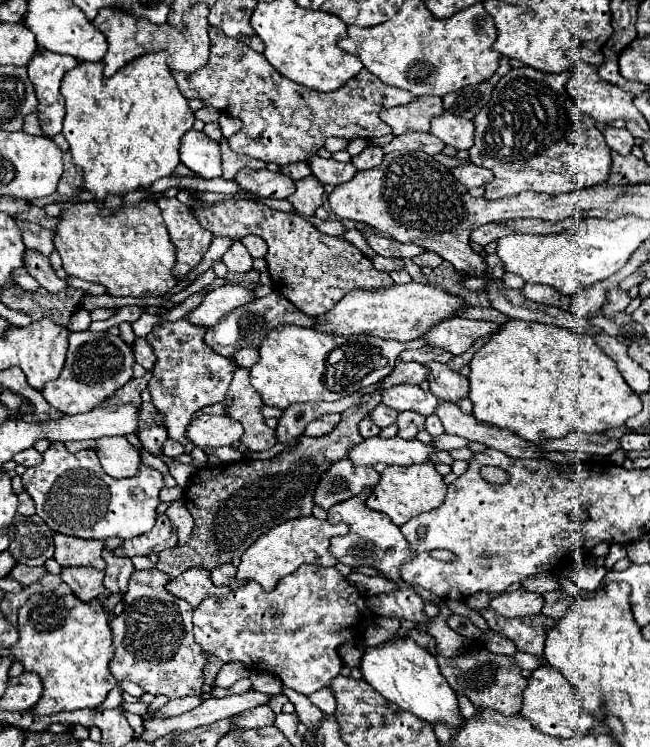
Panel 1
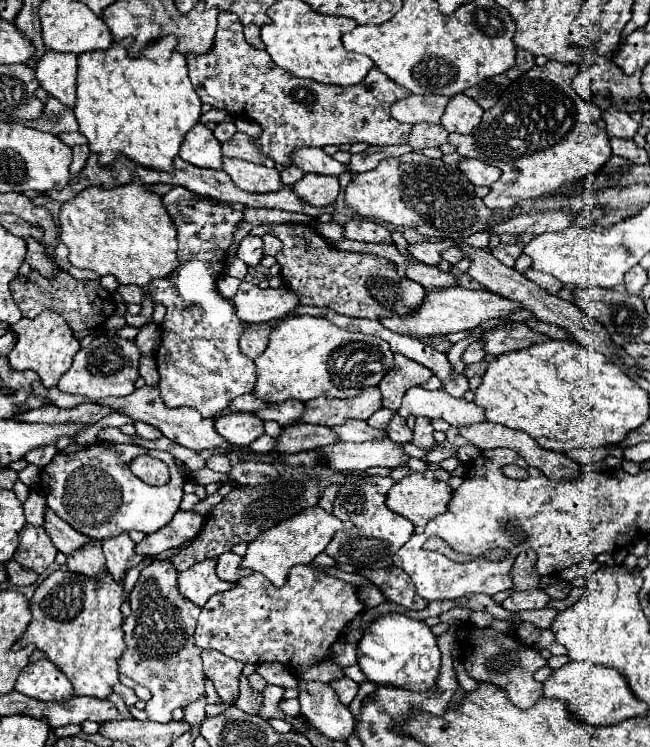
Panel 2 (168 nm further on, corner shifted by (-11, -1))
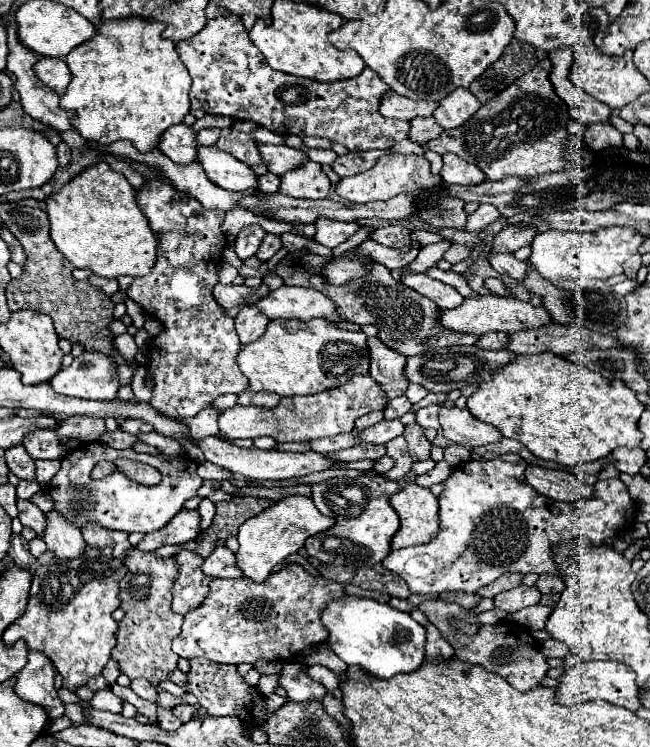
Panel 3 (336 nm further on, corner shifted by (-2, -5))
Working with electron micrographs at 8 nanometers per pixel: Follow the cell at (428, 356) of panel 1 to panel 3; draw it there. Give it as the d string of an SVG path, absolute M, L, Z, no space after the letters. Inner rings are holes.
M489 333L489 335L483 335L477 343L477 347L481 349L503 349L507 347L507 341L509 341L509 335L505 333Z

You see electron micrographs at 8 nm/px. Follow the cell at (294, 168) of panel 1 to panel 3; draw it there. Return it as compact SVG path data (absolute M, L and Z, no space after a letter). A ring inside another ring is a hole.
M265 173L265 175L257 177L257 187L261 193L277 193L279 191L279 177Z

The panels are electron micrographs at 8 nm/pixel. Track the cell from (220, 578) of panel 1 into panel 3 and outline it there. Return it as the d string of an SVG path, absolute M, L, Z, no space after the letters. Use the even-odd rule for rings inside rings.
M217 547L209 557L203 559L201 571L211 577L241 577L243 573L235 565L235 555L227 547Z

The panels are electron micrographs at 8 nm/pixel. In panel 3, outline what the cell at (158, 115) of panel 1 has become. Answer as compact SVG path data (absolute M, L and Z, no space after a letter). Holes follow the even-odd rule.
M105 19L97 23L95 35L89 41L81 43L65 57L73 79L67 91L61 95L61 109L73 115L73 127L81 133L83 139L91 139L105 145L119 139L127 139L141 153L147 153L149 149L155 149L159 145L159 137L167 127L181 123L183 117L189 113L191 77L175 51L175 43L171 39L161 37L163 29L165 25L155 19Z

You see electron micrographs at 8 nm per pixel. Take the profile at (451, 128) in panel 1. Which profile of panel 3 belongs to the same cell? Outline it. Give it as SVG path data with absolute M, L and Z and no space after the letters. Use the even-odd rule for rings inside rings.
M455 89L439 101L439 107L435 109L433 117L443 129L455 129L463 125L479 107L479 99L469 89Z

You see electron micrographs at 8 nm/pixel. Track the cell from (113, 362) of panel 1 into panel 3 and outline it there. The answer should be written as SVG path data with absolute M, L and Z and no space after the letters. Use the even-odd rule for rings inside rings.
M81 353L73 359L73 363L59 371L49 385L69 397L81 399L115 399L119 389L117 379L117 363L103 357L101 353Z

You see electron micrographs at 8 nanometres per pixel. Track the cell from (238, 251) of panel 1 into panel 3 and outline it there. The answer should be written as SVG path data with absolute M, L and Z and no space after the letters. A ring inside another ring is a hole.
M259 225L243 227L239 231L237 239L235 239L235 253L237 253L237 257L243 261L243 259L255 255L259 245L261 245L261 241L263 241L263 237L265 237L265 231Z

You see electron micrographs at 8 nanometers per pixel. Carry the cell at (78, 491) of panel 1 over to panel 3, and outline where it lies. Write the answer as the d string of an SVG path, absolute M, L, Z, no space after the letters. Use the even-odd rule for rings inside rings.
M83 443L71 453L67 453L61 461L61 469L49 483L51 499L55 501L55 509L63 513L63 517L71 517L75 525L85 525L87 521L95 521L105 529L125 531L125 533L151 533L165 527L181 509L183 503L197 495L197 489L203 485L203 479L197 475L197 463L187 457L163 457L163 455L147 455L135 453L133 449L111 449L103 443ZM113 459L139 459L163 475L159 485L141 485L129 479L121 471L113 471L101 481L91 479L91 469L99 461L113 461Z

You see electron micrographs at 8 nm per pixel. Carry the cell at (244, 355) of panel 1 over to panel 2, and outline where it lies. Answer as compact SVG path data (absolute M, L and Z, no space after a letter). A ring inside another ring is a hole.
M258 325L252 333L240 337L240 351L248 359L256 359L258 355L262 355L266 345L268 345L268 329L264 325Z

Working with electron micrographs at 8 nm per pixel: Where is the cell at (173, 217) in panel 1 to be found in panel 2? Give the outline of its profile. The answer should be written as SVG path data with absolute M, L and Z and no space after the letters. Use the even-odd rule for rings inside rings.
M174 187L164 197L178 231L180 267L166 279L150 285L150 297L166 305L166 317L160 323L160 349L156 355L160 373L160 397L168 407L194 407L202 417L214 419L214 411L224 411L232 399L250 393L256 385L254 361L244 357L238 347L242 321L232 309L232 301L220 297L216 279L224 273L224 257L242 211L228 205L200 201L192 191Z

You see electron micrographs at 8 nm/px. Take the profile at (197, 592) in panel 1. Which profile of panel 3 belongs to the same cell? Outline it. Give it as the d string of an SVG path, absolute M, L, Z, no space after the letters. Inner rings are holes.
M181 551L175 555L175 559L179 563L179 575L171 587L171 609L179 615L185 615L203 603L209 593L211 577L201 571L203 557L199 557L195 551Z

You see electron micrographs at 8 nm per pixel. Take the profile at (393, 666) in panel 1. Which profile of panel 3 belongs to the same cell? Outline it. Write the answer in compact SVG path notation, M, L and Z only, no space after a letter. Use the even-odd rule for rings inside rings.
M345 593L321 611L321 623L329 631L331 651L347 665L359 665L373 677L389 679L397 673L411 673L425 661L425 629L409 613L393 609L389 603Z

